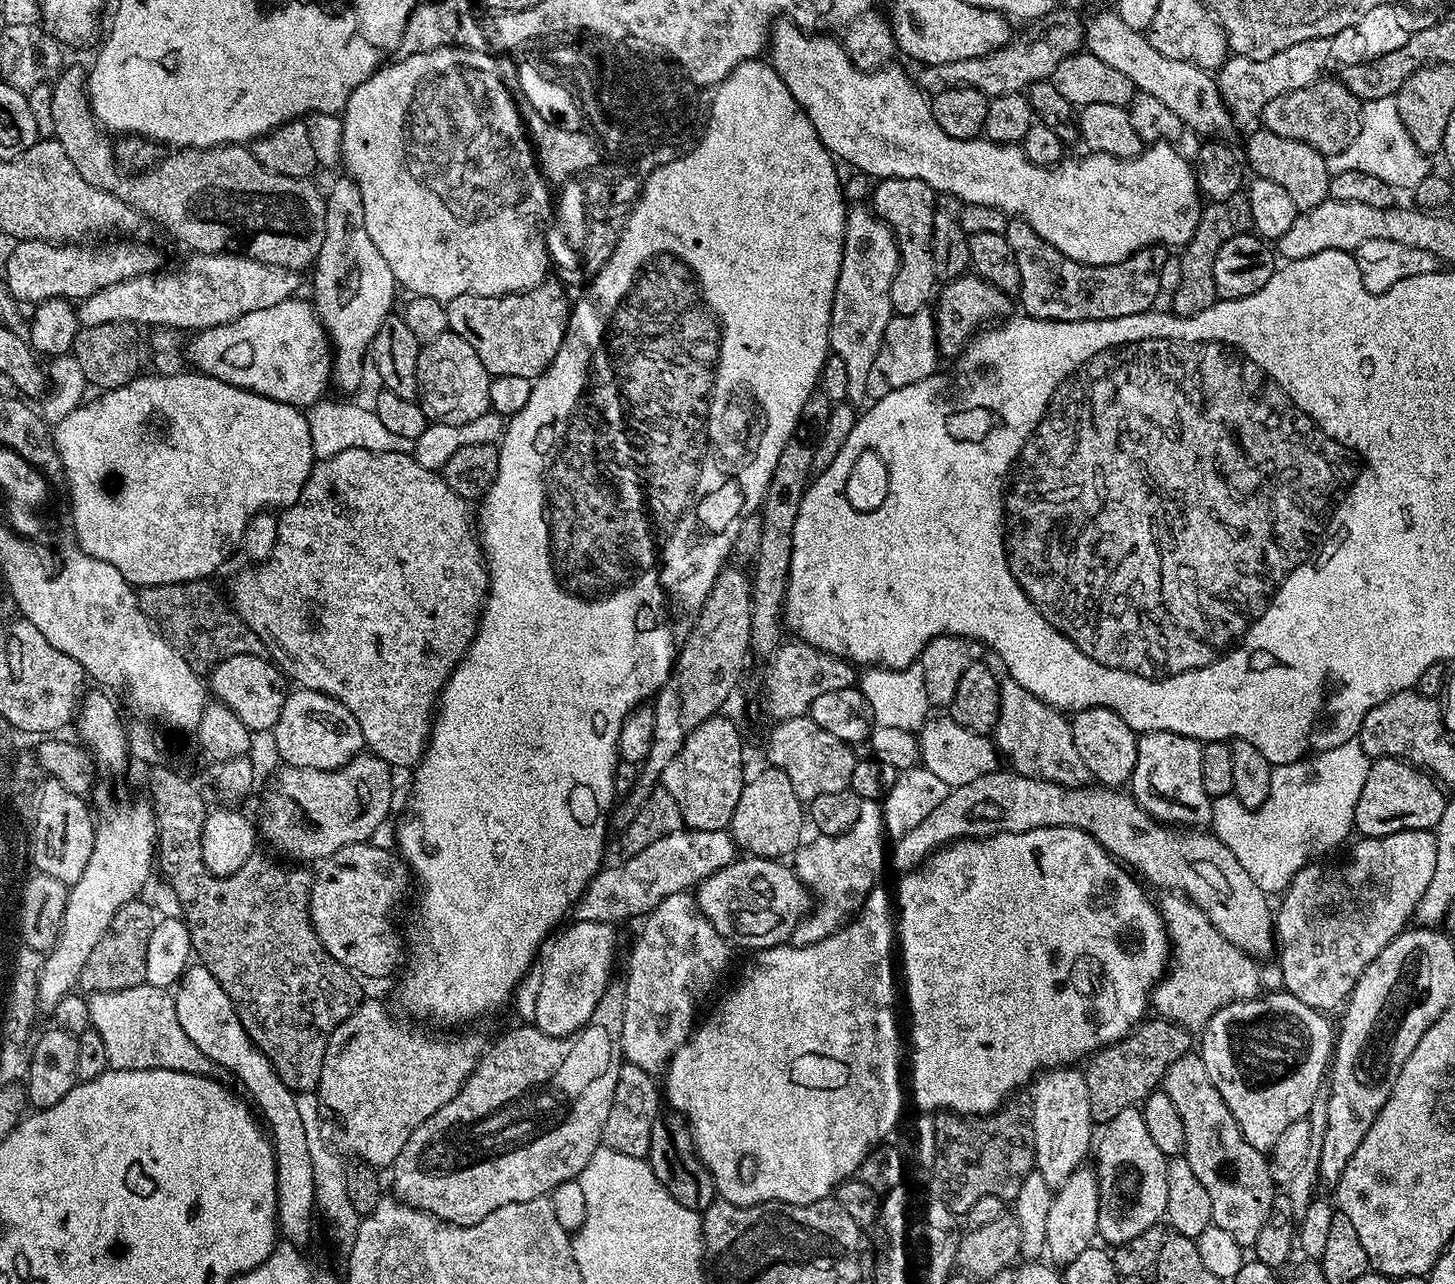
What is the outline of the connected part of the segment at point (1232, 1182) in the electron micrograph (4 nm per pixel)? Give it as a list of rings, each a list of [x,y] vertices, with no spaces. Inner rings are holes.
[[[1195,1051],[1188,1052],[1168,1067],[1162,1090],[1170,1102],[1174,1102],[1182,1118],[1186,1130],[1183,1156],[1190,1162],[1198,1182],[1206,1186],[1206,1194],[1210,1194],[1213,1225],[1226,1230],[1241,1248],[1251,1249],[1266,1218],[1270,1218],[1270,1206],[1278,1195],[1268,1169],[1267,1155],[1246,1142],[1242,1130],[1238,1130],[1238,1122],[1234,1122],[1226,1102],[1222,1102],[1222,1094],[1214,1090],[1214,1082],[1210,1082],[1210,1074],[1206,1074],[1206,1066]]]

